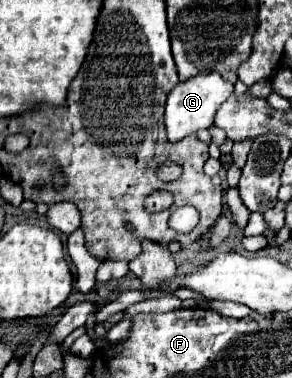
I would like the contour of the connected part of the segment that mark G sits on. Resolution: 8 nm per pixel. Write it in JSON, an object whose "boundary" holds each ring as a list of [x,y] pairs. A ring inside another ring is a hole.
{"boundary":[[[219,72],[209,74],[197,74],[191,76],[191,80],[179,82],[167,96],[167,108],[165,108],[165,126],[167,126],[167,138],[169,142],[183,140],[185,136],[209,128],[213,124],[213,116],[221,102],[225,102],[233,94],[233,84],[225,80]]]}

